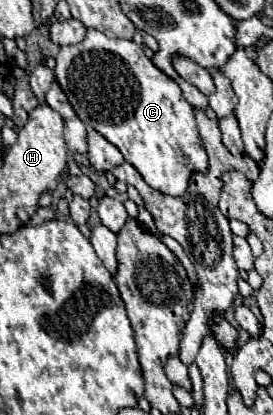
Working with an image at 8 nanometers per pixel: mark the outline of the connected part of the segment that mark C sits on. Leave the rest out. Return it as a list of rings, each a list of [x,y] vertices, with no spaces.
[[[89,30],[83,42],[63,46],[55,60],[55,78],[77,116],[83,120],[83,124],[95,128],[101,136],[115,144],[125,156],[125,162],[133,164],[151,188],[169,196],[183,196],[191,176],[207,170],[207,152],[195,124],[193,106],[183,98],[181,88],[165,72],[153,66],[153,62],[145,56],[143,46],[135,44],[133,40],[109,38],[99,30]]]

